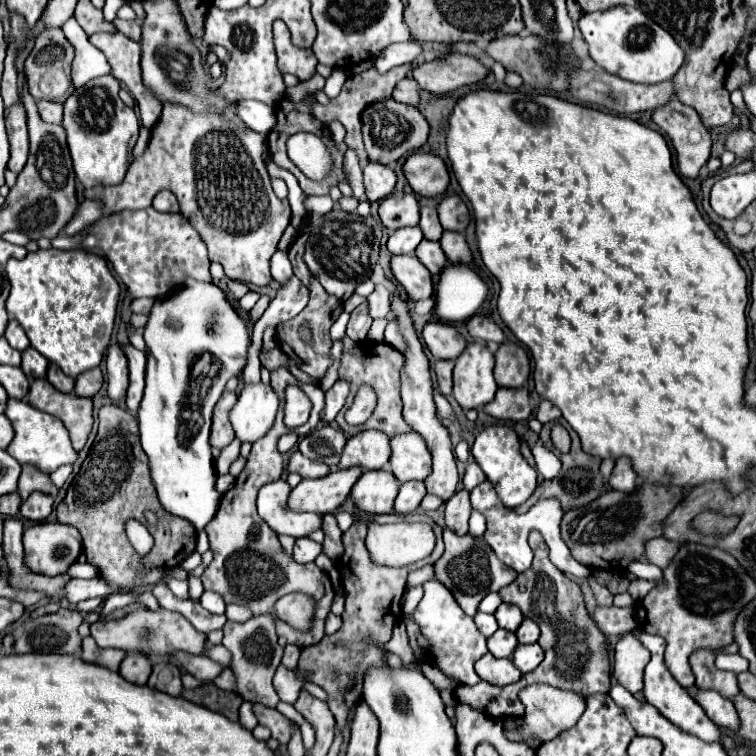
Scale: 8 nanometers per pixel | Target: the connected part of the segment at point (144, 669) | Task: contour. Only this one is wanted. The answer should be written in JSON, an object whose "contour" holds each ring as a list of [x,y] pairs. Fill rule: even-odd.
{"contour":[[[128,654],[122,664],[120,664],[120,676],[124,676],[126,680],[134,682],[134,684],[146,684],[148,676],[150,676],[152,664],[144,654]]]}

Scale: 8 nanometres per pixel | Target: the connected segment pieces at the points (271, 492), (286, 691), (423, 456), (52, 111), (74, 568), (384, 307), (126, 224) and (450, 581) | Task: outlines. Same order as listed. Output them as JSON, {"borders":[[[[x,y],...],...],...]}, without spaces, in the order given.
{"borders":[[[[282,478],[266,484],[258,494],[258,514],[276,534],[302,538],[322,524],[322,516],[306,514],[306,512],[292,512],[288,508],[290,490],[292,488]]],[[[278,666],[274,676],[274,688],[282,702],[294,704],[296,702],[296,670],[288,670],[284,666]]],[[[416,432],[398,434],[390,440],[392,456],[390,456],[390,470],[398,478],[398,482],[408,480],[424,480],[432,470],[430,452]]],[[[40,100],[38,112],[40,112],[40,118],[48,124],[60,124],[62,122],[62,104],[58,104],[58,102]]],[[[74,562],[70,568],[68,568],[68,576],[70,578],[94,578],[96,576],[96,568],[88,562]]],[[[378,284],[376,290],[366,298],[368,300],[368,312],[372,318],[380,318],[382,314],[388,314],[390,310],[390,290],[384,284]]],[[[122,210],[114,216],[96,220],[82,240],[82,248],[94,248],[102,252],[112,264],[120,280],[126,284],[132,298],[148,296],[158,298],[172,286],[180,284],[184,276],[192,276],[202,282],[212,282],[208,248],[200,240],[200,234],[180,214],[162,214],[158,210]]],[[[444,528],[444,544],[446,544],[446,550],[442,558],[434,564],[434,574],[436,574],[436,580],[440,580],[450,592],[454,592],[456,602],[468,616],[476,614],[478,602],[486,594],[498,592],[500,588],[512,584],[512,580],[516,580],[518,576],[516,572],[512,572],[512,568],[508,568],[506,564],[502,564],[502,560],[498,560],[492,548],[488,548],[486,540],[478,540],[470,534],[458,536],[454,530]]]]}

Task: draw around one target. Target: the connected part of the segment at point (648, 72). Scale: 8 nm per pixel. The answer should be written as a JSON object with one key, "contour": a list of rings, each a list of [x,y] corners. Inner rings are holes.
{"contour":[[[616,6],[604,12],[584,14],[578,20],[578,26],[588,44],[592,60],[608,74],[626,78],[630,82],[658,84],[670,80],[686,58],[686,52],[678,46],[672,34],[660,28],[656,22],[652,22],[638,8],[626,10],[624,6]]]}

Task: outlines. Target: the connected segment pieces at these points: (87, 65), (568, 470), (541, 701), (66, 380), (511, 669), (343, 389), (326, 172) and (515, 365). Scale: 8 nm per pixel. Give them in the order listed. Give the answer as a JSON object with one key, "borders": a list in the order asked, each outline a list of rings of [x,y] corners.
{"borders":[[[[70,18],[70,22],[62,28],[66,40],[74,46],[74,62],[72,62],[72,82],[76,88],[84,86],[86,82],[90,82],[96,76],[104,76],[110,72],[110,66],[106,62],[106,56],[94,48],[86,36],[86,32],[82,32],[80,24],[74,24],[74,18]]],[[[564,426],[564,428],[566,428],[566,430],[570,432],[570,436],[572,436],[572,448],[570,448],[568,454],[562,454],[562,456],[560,456],[560,460],[562,460],[562,470],[560,470],[560,474],[558,474],[556,478],[552,478],[552,480],[546,480],[544,484],[540,484],[540,486],[536,488],[536,492],[530,496],[530,500],[516,508],[518,514],[528,512],[528,510],[530,510],[538,500],[542,500],[542,498],[556,498],[556,500],[560,500],[562,510],[568,512],[568,510],[572,510],[572,508],[590,504],[592,500],[596,500],[600,494],[606,492],[606,484],[604,484],[604,478],[602,478],[602,472],[600,472],[600,462],[602,462],[602,460],[600,460],[598,456],[586,454],[586,452],[580,448],[578,434],[576,434],[570,426]]],[[[546,684],[526,686],[519,692],[519,699],[525,707],[524,726],[520,732],[506,732],[506,738],[512,742],[522,742],[528,736],[538,736],[540,742],[548,742],[554,736],[558,736],[560,732],[564,732],[566,728],[574,726],[586,708],[586,702],[580,694],[558,690],[558,688],[552,688]]],[[[48,364],[48,374],[46,374],[48,382],[60,390],[60,392],[72,392],[74,390],[74,378],[66,376],[56,364]]],[[[492,654],[482,656],[476,662],[476,674],[494,686],[506,686],[512,682],[518,682],[522,672],[512,664],[510,658],[494,658]]],[[[338,380],[328,392],[326,392],[326,406],[324,406],[324,422],[330,424],[336,414],[340,412],[340,408],[346,404],[348,398],[348,382],[346,380]]],[[[296,134],[288,140],[288,156],[290,160],[304,172],[304,176],[312,180],[324,180],[332,174],[334,162],[318,136],[312,134]]],[[[502,342],[494,354],[494,378],[502,388],[522,388],[530,376],[530,360],[522,346],[514,342]]]]}

